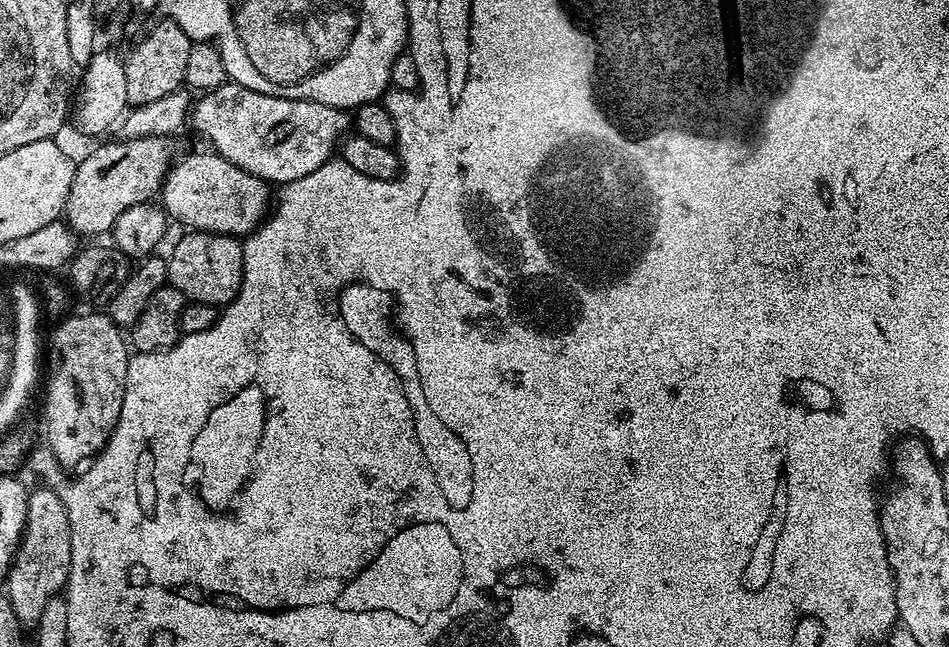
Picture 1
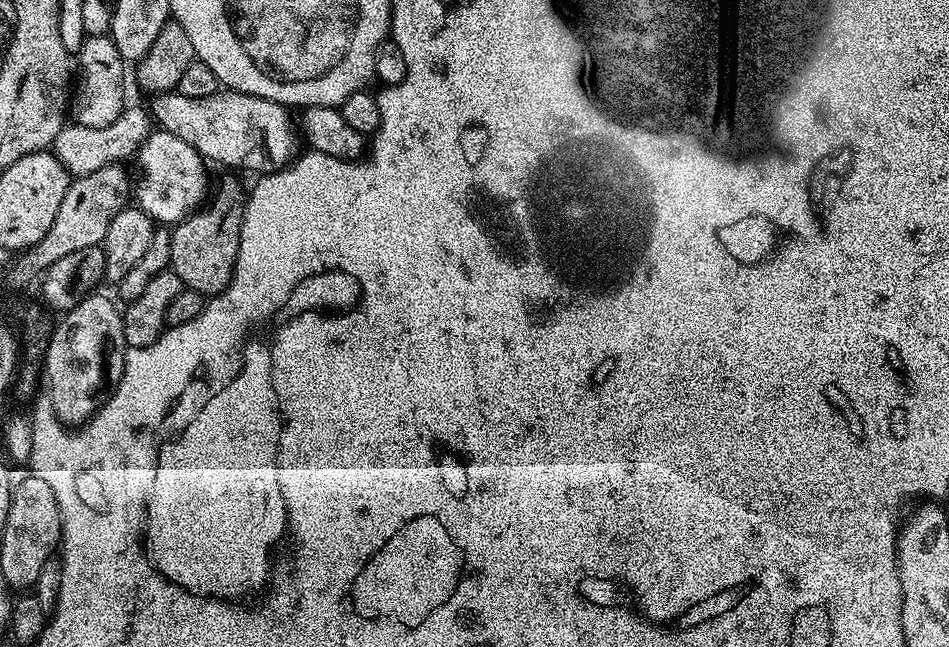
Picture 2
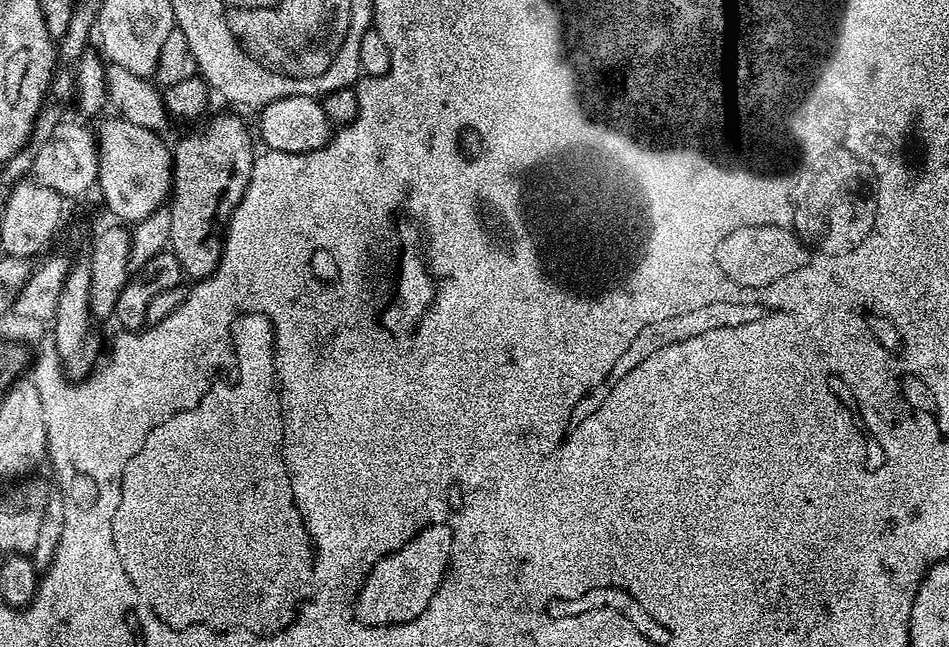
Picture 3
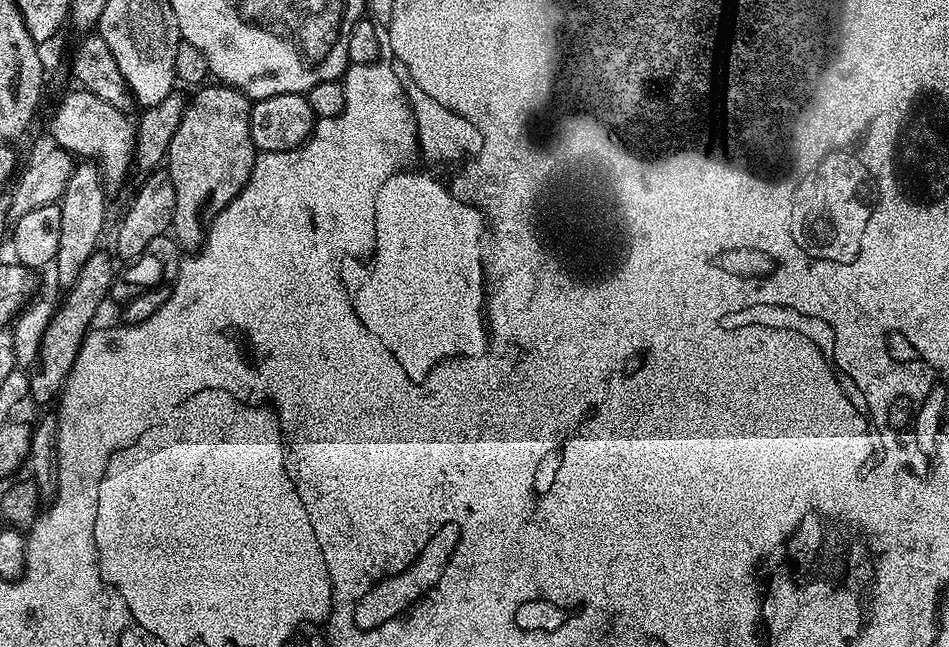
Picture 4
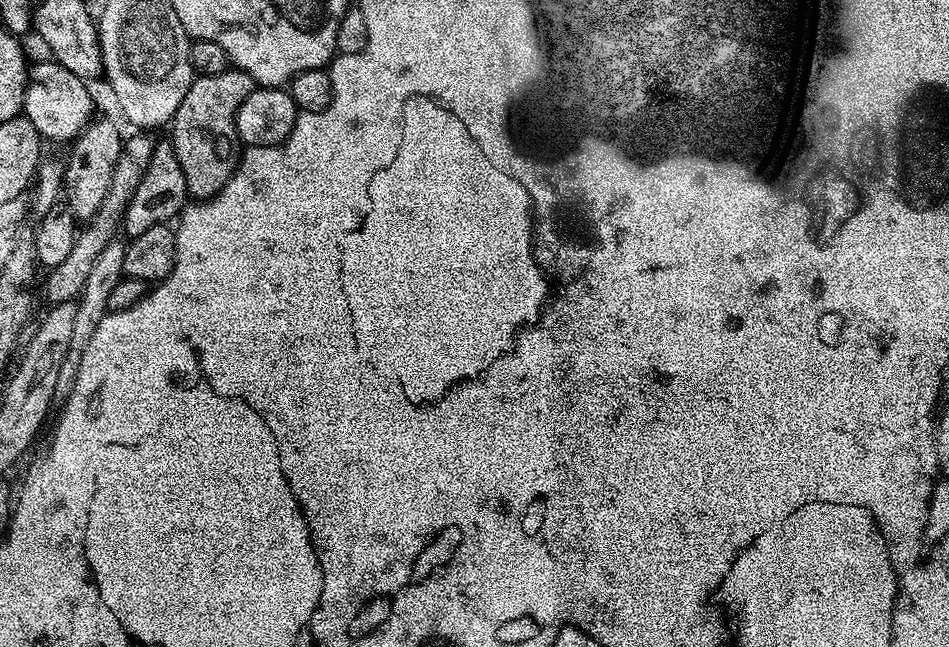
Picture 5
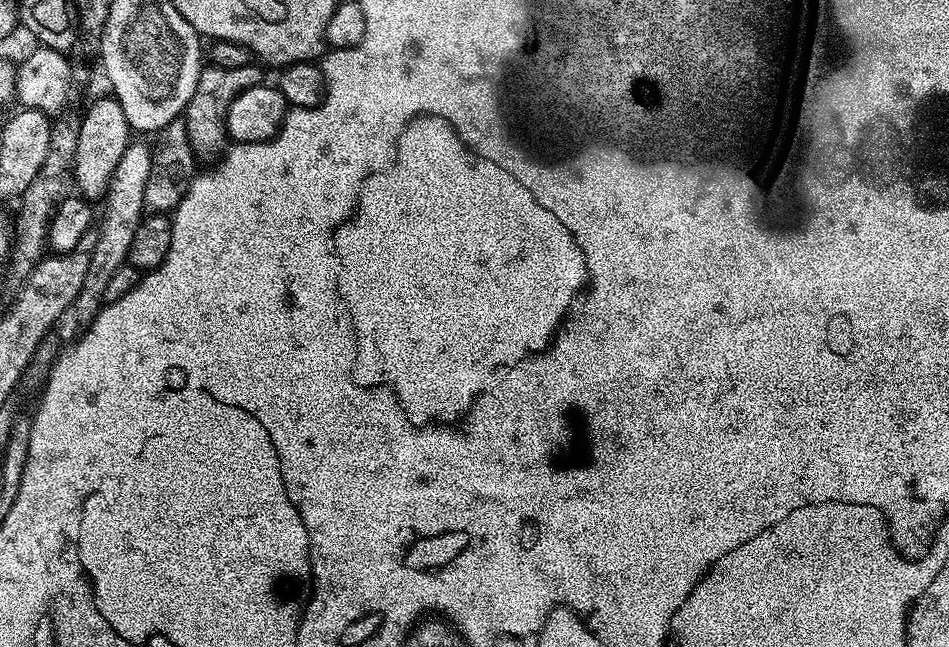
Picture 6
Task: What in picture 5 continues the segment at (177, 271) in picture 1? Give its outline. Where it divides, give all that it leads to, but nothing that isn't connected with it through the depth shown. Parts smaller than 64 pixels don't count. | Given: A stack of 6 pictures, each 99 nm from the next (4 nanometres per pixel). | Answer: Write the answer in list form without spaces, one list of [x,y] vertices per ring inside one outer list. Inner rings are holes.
[[[229,66],[222,74],[197,75],[190,90],[186,90],[182,106],[178,106],[170,121],[170,139],[182,165],[182,174],[186,174],[188,194],[193,201],[217,196],[235,174],[242,155],[240,135],[236,133],[238,106],[242,106],[257,87],[250,74]]]

